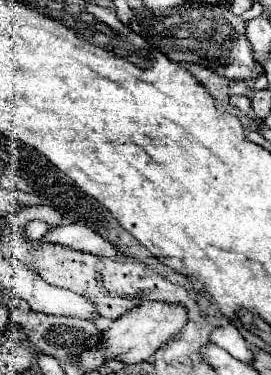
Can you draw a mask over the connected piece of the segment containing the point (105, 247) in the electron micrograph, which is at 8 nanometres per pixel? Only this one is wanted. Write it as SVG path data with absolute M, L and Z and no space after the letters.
M72 223L72 225L60 225L56 229L50 229L42 241L46 243L58 243L66 245L72 249L80 249L86 253L96 253L100 257L110 257L110 259L120 259L120 251L110 243L100 237L92 227L84 223Z

